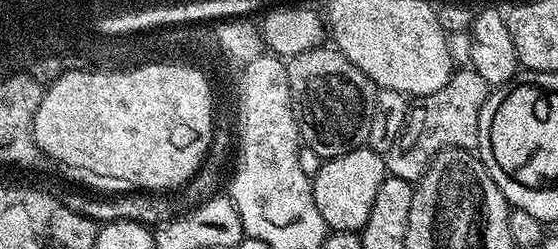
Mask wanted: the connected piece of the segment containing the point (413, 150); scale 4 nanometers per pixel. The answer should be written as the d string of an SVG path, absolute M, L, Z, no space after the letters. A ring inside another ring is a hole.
M462 66L452 73L444 86L440 86L440 90L417 97L409 105L406 125L396 142L392 142L392 150L384 153L387 173L416 182L426 173L436 154L440 154L445 148L477 149L480 110L484 110L484 102L491 91L491 85L486 84L474 68Z

